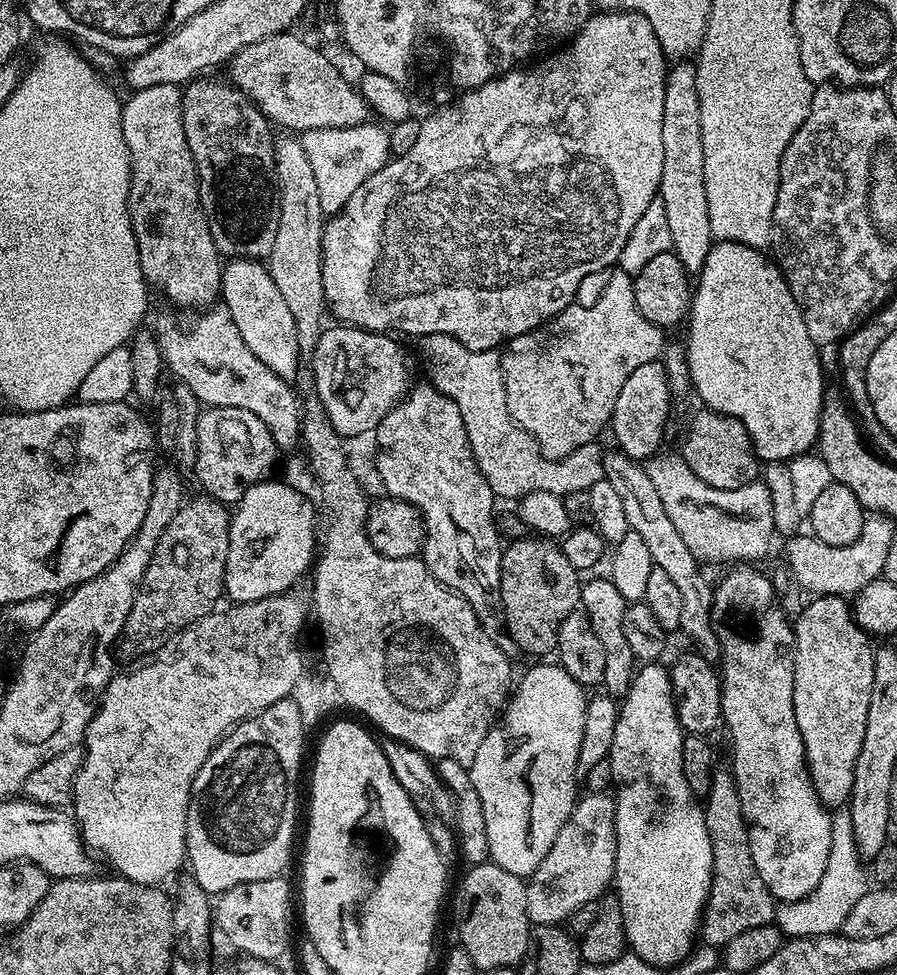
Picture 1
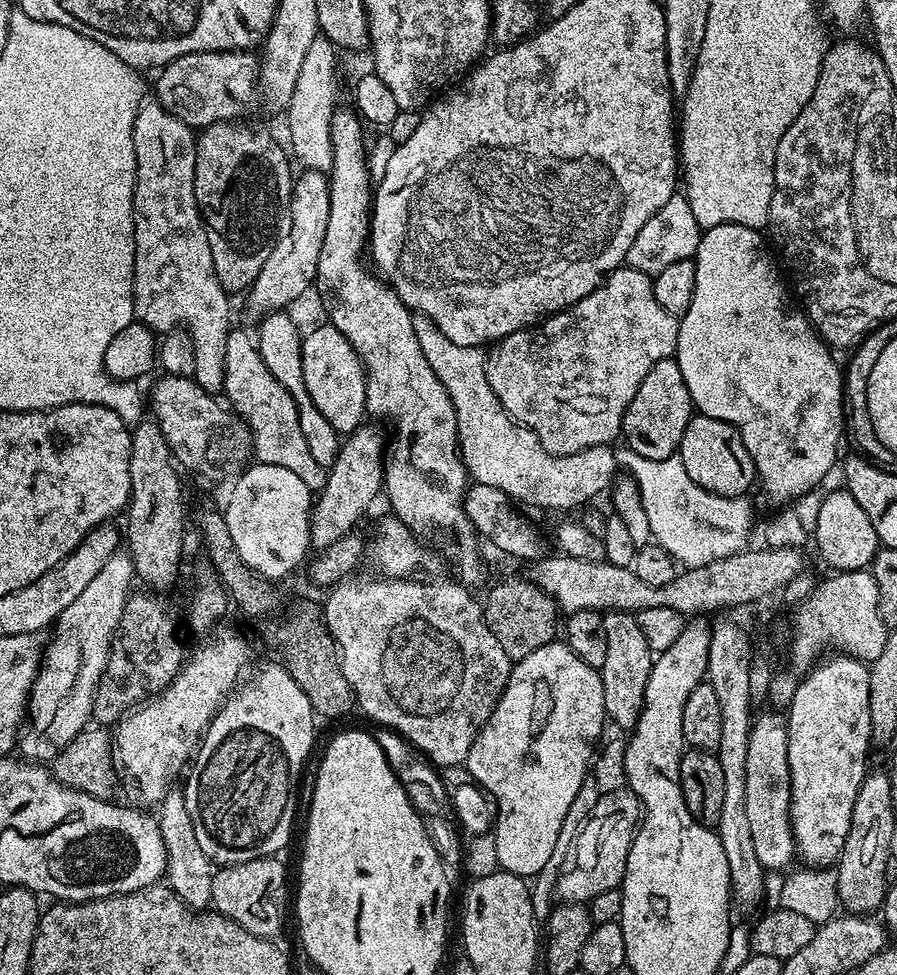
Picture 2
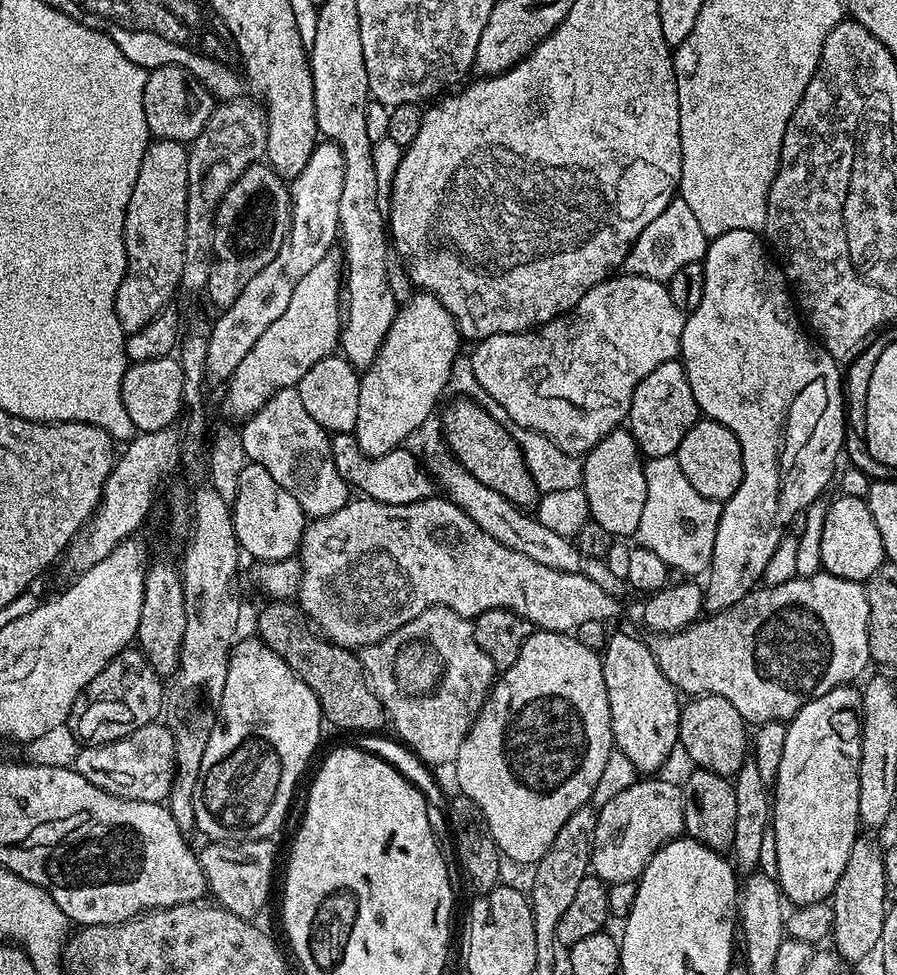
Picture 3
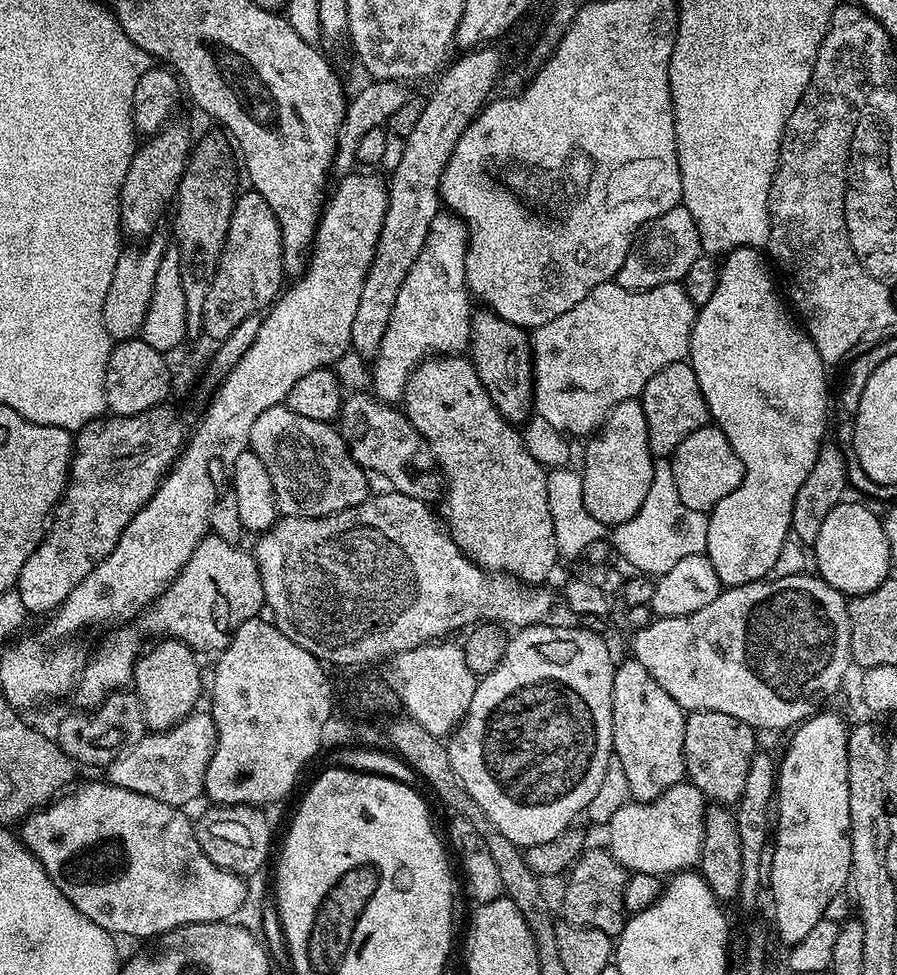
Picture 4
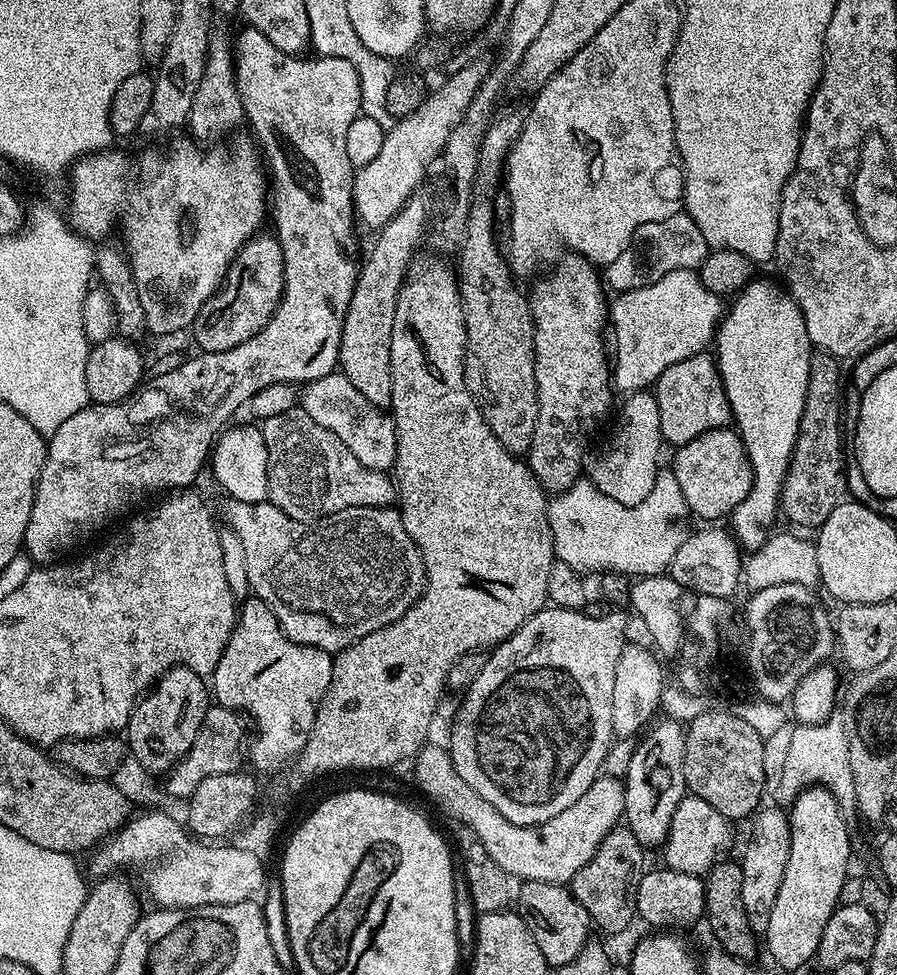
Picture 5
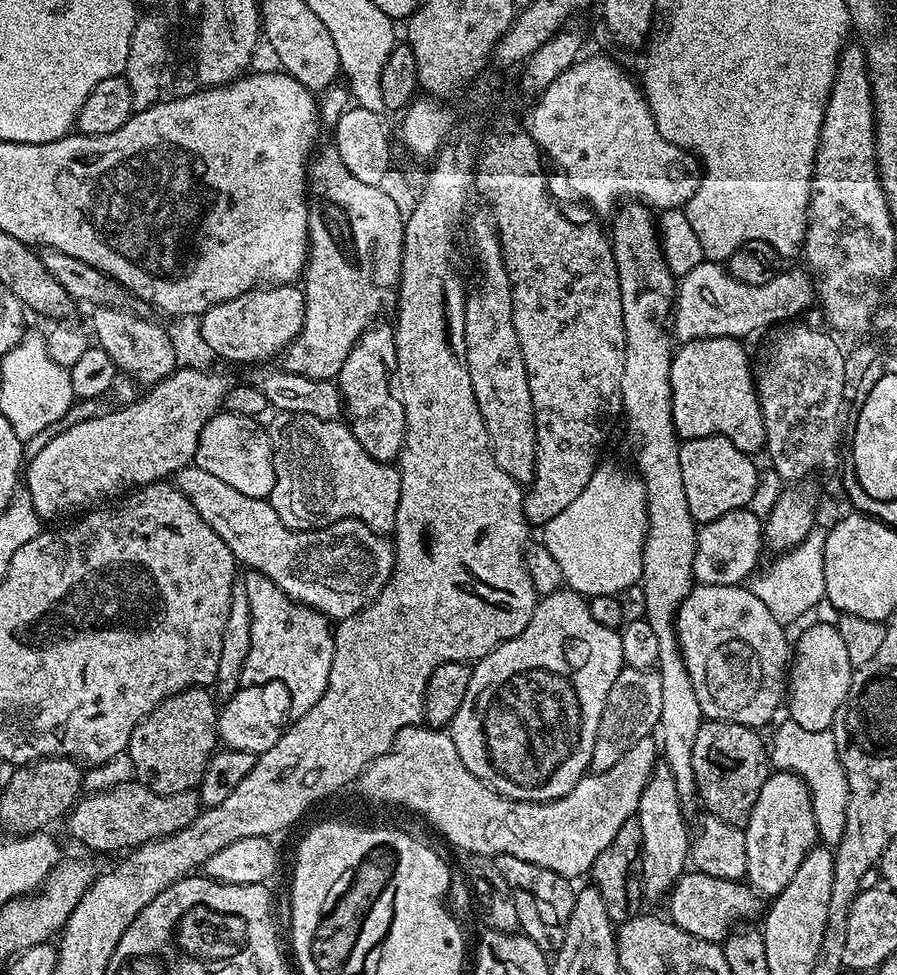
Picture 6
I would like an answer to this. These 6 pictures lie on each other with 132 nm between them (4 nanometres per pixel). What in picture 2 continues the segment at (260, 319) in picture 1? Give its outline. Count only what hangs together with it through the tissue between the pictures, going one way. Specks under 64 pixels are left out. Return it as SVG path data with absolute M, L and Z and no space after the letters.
M281 310L270 312L263 317L259 321L260 333L255 333L254 343L256 349L260 351L262 362L266 362L266 370L270 370L272 377L294 398L298 410L298 426L302 426L302 434L306 437L306 446L309 447L314 462L318 462L318 466L327 470L332 467L342 440L334 430L334 426L330 426L330 422L326 422L326 418L322 418L322 413L318 410L318 406L314 406L314 402L306 390L306 382L302 374L302 350L300 349L302 332L296 329L295 322L288 315L287 311Z

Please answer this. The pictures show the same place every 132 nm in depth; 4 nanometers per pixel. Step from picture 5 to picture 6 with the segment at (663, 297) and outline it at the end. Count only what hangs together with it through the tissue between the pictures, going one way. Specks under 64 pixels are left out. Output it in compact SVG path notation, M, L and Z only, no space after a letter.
M704 259L694 266L694 270L679 277L674 311L670 317L675 339L685 342L727 336L745 338L775 320L791 321L803 317L800 315L814 304L814 280L803 267L800 268L793 272L782 270L770 282L750 286L746 282L738 282L738 278L730 275L723 263Z

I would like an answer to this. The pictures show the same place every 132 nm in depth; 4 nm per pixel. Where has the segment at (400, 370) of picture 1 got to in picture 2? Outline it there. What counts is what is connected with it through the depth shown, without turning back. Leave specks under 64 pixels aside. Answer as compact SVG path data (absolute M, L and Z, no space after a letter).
M321 322L309 336L307 333L301 339L300 349L302 374L314 406L318 406L322 418L326 418L338 434L355 432L366 420L366 378L364 363L358 358L354 346L346 342L344 335L333 324Z

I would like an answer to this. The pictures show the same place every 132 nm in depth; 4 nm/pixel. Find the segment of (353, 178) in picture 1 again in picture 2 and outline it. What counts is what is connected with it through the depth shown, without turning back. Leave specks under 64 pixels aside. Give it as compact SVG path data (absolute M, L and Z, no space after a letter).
M323 38L314 40L306 53L306 58L302 61L302 68L298 73L298 80L295 83L293 97L286 109L288 116L288 140L292 143L290 146L291 155L295 163L303 166L305 169L313 172L327 173L332 167L332 139L330 138L330 122L333 112L337 111L336 104L336 55L338 49L335 44Z

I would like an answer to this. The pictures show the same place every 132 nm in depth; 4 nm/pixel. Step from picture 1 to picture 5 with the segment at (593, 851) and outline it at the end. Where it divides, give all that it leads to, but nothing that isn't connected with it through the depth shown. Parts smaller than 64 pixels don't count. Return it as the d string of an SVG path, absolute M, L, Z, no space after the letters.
M691 794L684 795L682 802L678 802L678 810L674 810L668 836L662 845L663 863L683 874L701 878L707 876L709 870L719 864L727 853L724 851L731 846L732 828L733 825L722 814L718 814L710 802Z

